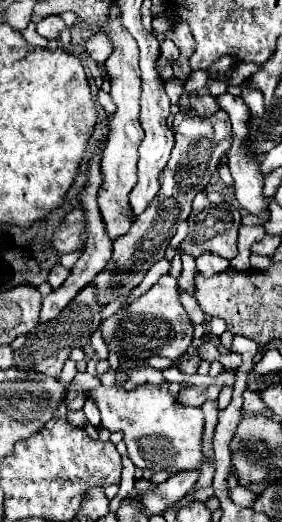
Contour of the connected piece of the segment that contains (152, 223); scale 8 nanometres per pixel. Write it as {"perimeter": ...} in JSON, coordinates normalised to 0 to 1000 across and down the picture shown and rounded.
{"perimeter":[[[791,211],[741,226],[628,218],[613,241],[621,284],[592,318],[571,330],[571,364],[557,368],[535,395],[479,418],[465,441],[401,464],[401,490],[387,506],[330,536],[330,548],[344,552],[344,582],[358,586],[379,586],[415,567],[472,556],[507,536],[521,517],[585,490],[585,479],[628,441],[628,429],[663,421],[663,414],[677,410],[677,387],[691,372],[741,352],[791,295],[805,295],[826,276],[812,222]]]}

